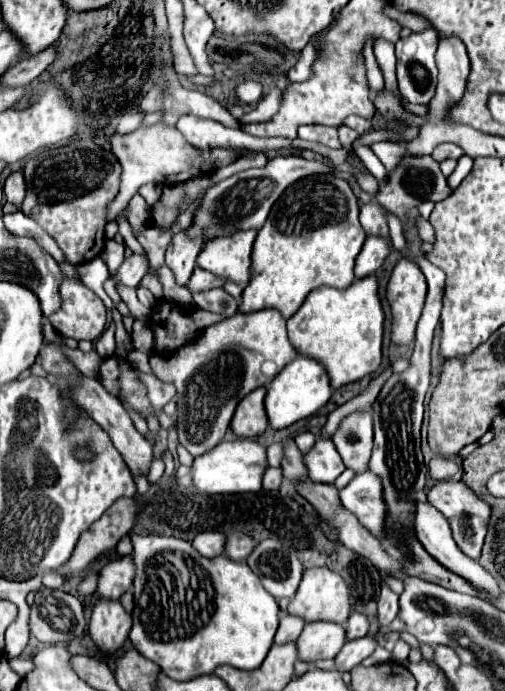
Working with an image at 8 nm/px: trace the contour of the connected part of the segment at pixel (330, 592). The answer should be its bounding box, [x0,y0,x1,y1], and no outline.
[288,566,350,624]

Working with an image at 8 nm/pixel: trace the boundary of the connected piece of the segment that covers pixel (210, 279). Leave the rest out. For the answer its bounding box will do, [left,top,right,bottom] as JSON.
[186,268,224,294]

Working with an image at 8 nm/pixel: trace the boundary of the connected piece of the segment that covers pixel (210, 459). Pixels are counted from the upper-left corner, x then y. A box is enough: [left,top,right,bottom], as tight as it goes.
[192,440,266,494]

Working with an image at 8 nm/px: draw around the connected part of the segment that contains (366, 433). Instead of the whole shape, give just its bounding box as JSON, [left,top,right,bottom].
[332,410,372,474]

